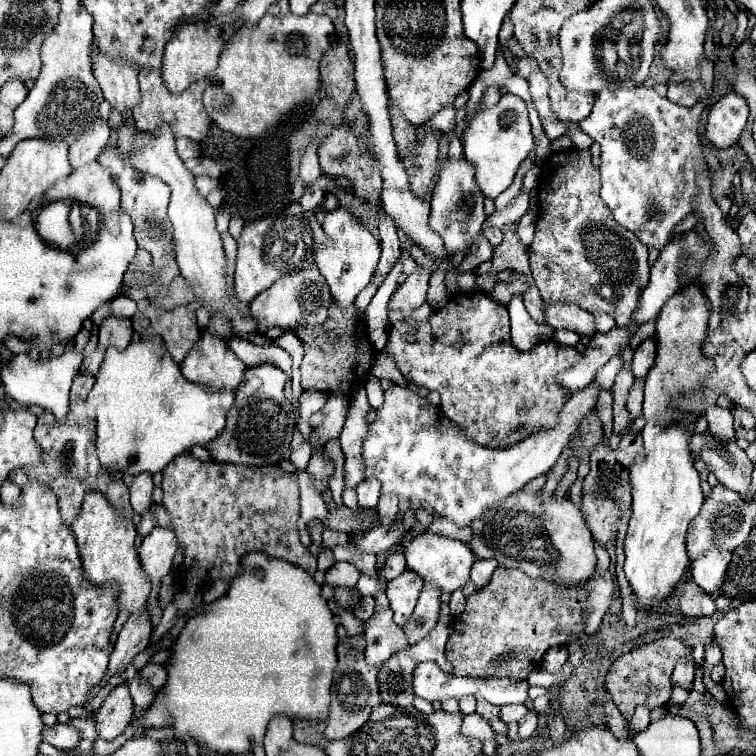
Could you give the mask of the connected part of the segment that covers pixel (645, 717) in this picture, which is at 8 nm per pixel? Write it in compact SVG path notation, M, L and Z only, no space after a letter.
M644 706L636 708L636 714L630 720L630 730L632 732L642 732L644 728L648 728L648 724L650 724L650 710L644 708Z

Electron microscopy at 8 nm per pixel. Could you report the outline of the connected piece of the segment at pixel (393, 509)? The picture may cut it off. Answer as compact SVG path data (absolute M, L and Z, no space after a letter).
M380 496L378 502L378 518L382 526L390 526L398 514L398 500L394 496Z

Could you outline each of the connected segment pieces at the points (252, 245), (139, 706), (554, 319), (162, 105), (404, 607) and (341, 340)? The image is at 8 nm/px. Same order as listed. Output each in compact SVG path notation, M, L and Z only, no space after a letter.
M292 204L280 218L262 218L246 224L238 240L236 258L236 296L240 302L250 304L262 290L270 288L280 276L306 270L314 264L314 254L320 244L326 244L328 236L318 224L314 212L304 212L300 204Z
M136 676L134 682L132 682L128 688L130 688L132 700L134 700L134 712L146 710L146 708L152 704L154 696L156 696L156 692L152 690L152 686L146 684L146 680L142 680L140 676Z
M560 302L544 304L544 314L546 314L546 324L550 324L552 328L574 330L590 338L598 332L594 324L594 316L588 310L582 310L578 306L568 306Z
M146 68L140 70L140 94L142 94L142 102L134 108L135 126L139 131L151 132L155 130L158 124L168 124L172 134L176 138L190 138L194 142L204 140L204 136L208 134L210 128L210 116L206 114L204 106L202 106L202 94L206 90L206 80L200 80L196 84L192 84L186 92L182 94L172 94L168 92L168 88L164 86L162 80L162 70L160 68Z
M404 570L400 576L396 576L392 582L388 582L386 596L390 600L390 606L394 610L394 622L398 626L402 626L414 612L422 586L424 586L422 578L412 570Z
M332 304L328 320L322 326L300 326L296 330L296 336L302 340L306 350L300 366L304 390L336 392L338 388L344 388L352 396L354 390L364 384L374 362L374 348L368 342L364 326L364 318L354 306L350 310L340 310Z

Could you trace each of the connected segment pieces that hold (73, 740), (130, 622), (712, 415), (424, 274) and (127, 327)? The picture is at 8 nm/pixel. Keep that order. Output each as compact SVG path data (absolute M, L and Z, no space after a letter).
M54 724L54 726L44 726L42 738L46 742L50 742L52 746L60 748L60 750L74 750L80 736L78 730L70 724Z
M140 610L140 612L136 612L136 616L130 616L126 620L122 632L118 634L118 640L110 654L110 664L108 664L110 676L122 674L126 670L126 666L132 662L132 658L148 646L152 624L144 616L144 612L146 610Z
M710 406L704 410L708 424L710 424L710 434L718 440L724 442L732 442L736 440L736 430L734 430L734 418L730 414L728 408L720 408L720 406Z
M422 268L406 278L404 284L396 288L392 298L388 300L388 312L400 310L400 312L412 312L414 308L422 306L426 302L426 292L428 292L428 280L430 280L432 270Z
M106 318L100 324L100 334L98 334L98 344L108 348L116 346L118 350L124 350L132 340L132 322L126 318Z

